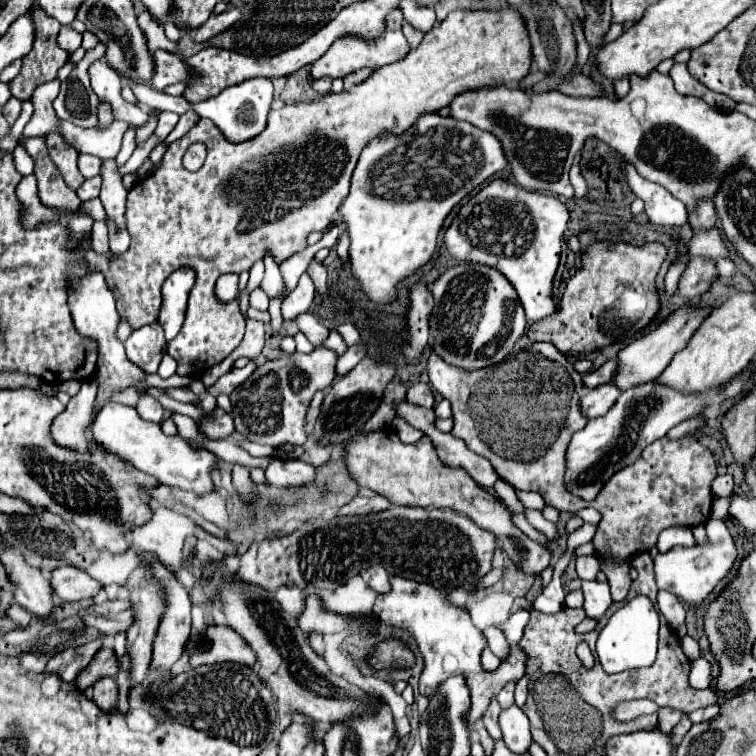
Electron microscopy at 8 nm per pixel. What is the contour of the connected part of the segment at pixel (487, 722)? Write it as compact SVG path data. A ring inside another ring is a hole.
M492 699L490 701L490 705L488 705L488 709L486 709L486 713L482 715L482 721L484 721L484 727L488 729L488 733L492 735L492 739L494 741L498 741L500 737L502 737L502 733L500 733L500 727L498 727L498 715L500 715L500 707L498 707L498 701L496 699Z

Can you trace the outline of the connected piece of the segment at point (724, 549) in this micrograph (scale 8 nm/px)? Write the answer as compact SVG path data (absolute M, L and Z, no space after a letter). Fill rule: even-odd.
M708 521L705 524L705 530L708 543L694 545L694 547L672 547L666 553L658 553L654 559L658 589L674 593L678 599L686 601L692 607L702 605L712 595L716 585L728 577L738 555L736 543L724 521Z

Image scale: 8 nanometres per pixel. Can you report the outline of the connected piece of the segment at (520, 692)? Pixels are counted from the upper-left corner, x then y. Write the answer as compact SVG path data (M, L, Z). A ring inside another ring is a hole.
M524 675L518 683L516 683L516 705L522 707L526 703L526 697L528 697L528 677Z

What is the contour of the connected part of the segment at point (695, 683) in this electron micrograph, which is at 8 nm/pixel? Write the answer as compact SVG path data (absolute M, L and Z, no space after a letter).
M700 656L691 662L690 685L694 689L706 689L712 685L712 681L714 677L712 677L711 663L707 659Z

